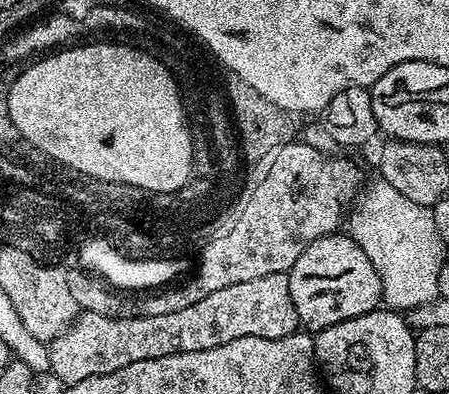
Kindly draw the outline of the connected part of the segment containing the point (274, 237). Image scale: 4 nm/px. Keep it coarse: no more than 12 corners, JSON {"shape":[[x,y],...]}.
{"shape":[[302,139],[271,154],[203,270],[116,299],[72,273],[93,315],[170,315],[290,273],[344,224],[363,177]]}

